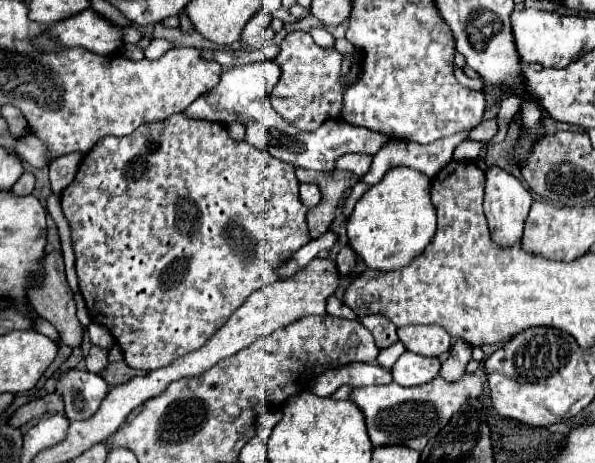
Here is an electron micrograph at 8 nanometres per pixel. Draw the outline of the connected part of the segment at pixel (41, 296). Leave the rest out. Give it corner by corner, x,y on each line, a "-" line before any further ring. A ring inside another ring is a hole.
53,252
53,254
47,254
45,260
43,260
43,268
45,268
45,278
39,286
33,286
29,290
29,302
33,306
33,310
45,318
47,322
51,322
57,332
59,332
59,338
63,344
67,344
69,348
75,348
75,346
81,346
83,342
83,326
81,322
77,320
75,316
75,300
73,300
73,292
65,280
65,268
63,268
63,258
59,252

